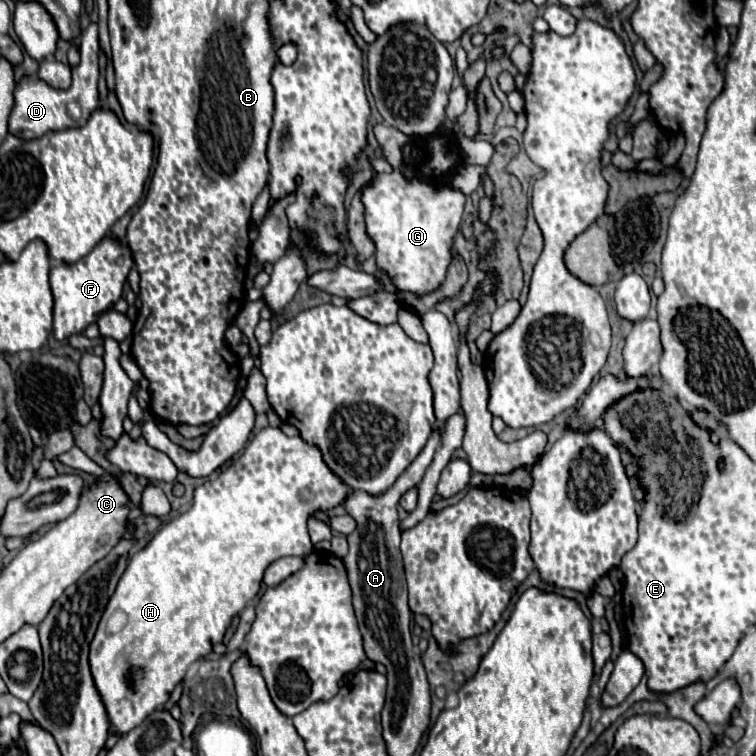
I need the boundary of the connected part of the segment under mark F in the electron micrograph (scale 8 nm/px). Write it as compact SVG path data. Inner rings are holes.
M106 235L92 253L82 257L76 263L52 261L50 267L50 287L54 295L54 337L58 341L68 339L72 333L82 333L90 323L98 319L100 313L108 311L120 297L128 273L134 267L130 249L124 247L124 241Z

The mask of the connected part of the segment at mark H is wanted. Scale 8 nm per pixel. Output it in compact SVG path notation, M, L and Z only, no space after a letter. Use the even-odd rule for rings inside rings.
M266 427L260 433L256 433L254 439L244 449L244 453L224 473L220 473L212 481L206 481L204 485L200 485L194 491L194 503L192 503L192 507L186 513L178 515L168 525L164 525L144 549L140 549L138 553L132 555L126 571L122 573L122 577L118 581L118 587L116 587L114 595L110 597L110 601L108 601L104 613L102 613L102 619L98 623L96 635L94 635L92 643L90 643L90 673L92 673L94 685L96 685L96 689L98 689L100 697L102 697L102 703L104 703L108 719L110 719L110 729L108 729L110 735L118 735L118 737L126 735L128 731L132 731L134 727L138 727L144 721L144 717L148 717L148 713L152 713L154 709L162 707L170 699L170 693L174 691L174 687L184 679L186 669L194 661L198 661L200 657L208 655L212 651L212 643L220 643L222 641L224 631L230 625L232 617L236 613L240 613L250 599L256 597L256 593L260 591L264 569L272 561L276 561L280 557L308 555L314 549L314 545L310 541L310 535L308 535L308 529L306 529L308 517L316 509L330 509L330 507L340 505L344 501L346 493L348 493L348 487L324 465L324 461L320 457L320 449L316 449L314 445L304 443L302 437L286 437L280 427Z

